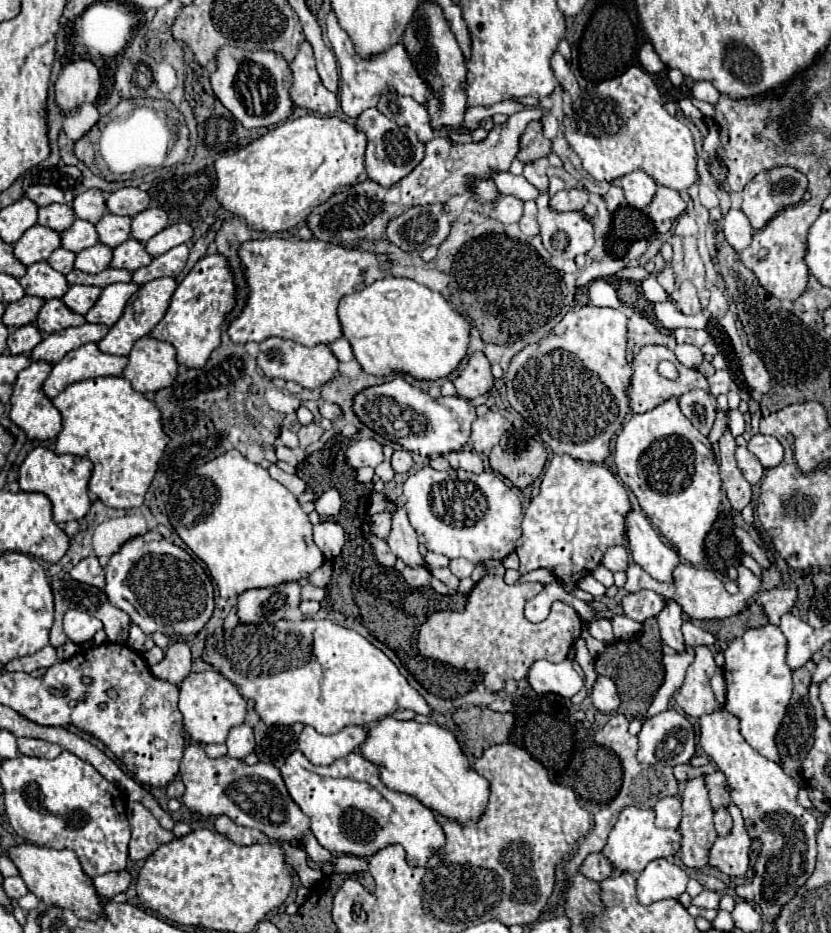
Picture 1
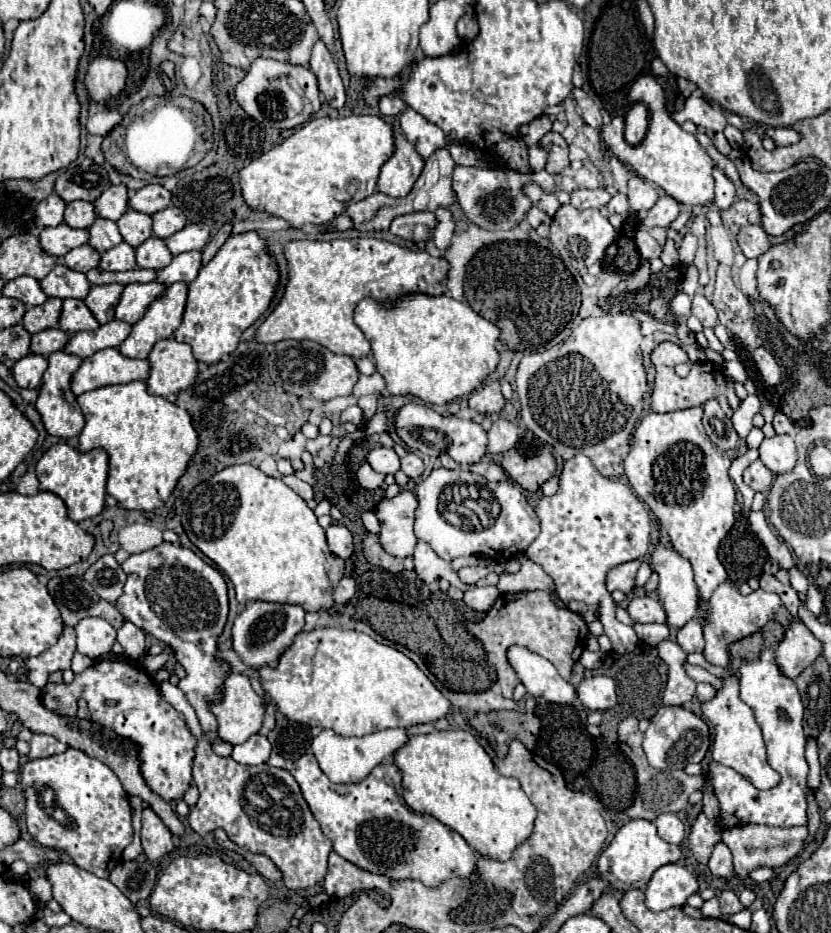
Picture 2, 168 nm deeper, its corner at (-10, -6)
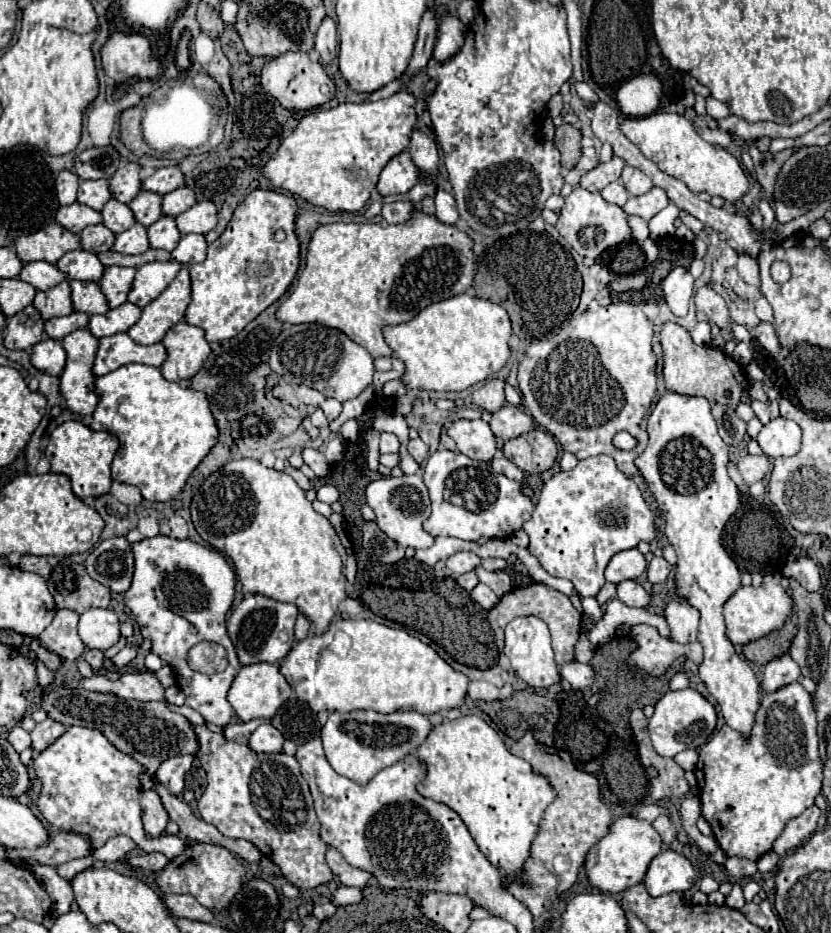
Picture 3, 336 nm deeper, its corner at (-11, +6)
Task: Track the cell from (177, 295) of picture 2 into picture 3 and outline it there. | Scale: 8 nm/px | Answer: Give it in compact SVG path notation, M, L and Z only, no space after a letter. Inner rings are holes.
M183 266L177 278L169 284L169 288L143 308L141 318L127 330L127 334L137 344L161 342L167 330L183 320L189 302L191 302L191 280L187 266Z

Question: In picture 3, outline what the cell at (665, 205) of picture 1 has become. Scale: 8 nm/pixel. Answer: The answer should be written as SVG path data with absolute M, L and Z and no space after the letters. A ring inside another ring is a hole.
M651 188L649 192L645 192L641 196L631 196L623 208L627 214L635 214L635 216L641 216L643 220L651 220L667 204L669 204L669 198L667 198L665 190Z

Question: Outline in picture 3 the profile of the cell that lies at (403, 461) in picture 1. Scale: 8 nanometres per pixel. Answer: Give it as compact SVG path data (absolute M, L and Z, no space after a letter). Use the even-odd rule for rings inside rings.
M417 438L417 440L409 440L407 450L409 450L409 454L411 454L419 464L423 464L423 462L429 458L429 446L427 446L421 438Z

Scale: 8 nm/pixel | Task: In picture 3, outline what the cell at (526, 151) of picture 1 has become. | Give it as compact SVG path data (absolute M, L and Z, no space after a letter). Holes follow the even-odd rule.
M563 124L557 128L555 144L561 150L561 166L575 168L581 158L581 132L571 124Z

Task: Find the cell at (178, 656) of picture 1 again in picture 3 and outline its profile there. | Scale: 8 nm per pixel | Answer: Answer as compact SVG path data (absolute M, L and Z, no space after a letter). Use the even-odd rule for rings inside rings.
M164 665L155 674L158 680L160 681L160 683L162 684L162 686L164 687L164 689L175 684L175 675L169 665Z

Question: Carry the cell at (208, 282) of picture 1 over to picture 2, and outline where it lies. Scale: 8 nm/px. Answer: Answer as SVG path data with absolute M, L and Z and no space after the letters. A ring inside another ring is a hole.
M256 232L230 236L218 254L200 268L198 278L188 284L184 320L174 332L174 338L190 344L198 362L216 364L224 354L236 350L242 332L266 312L276 280L276 262L266 254L264 240Z

